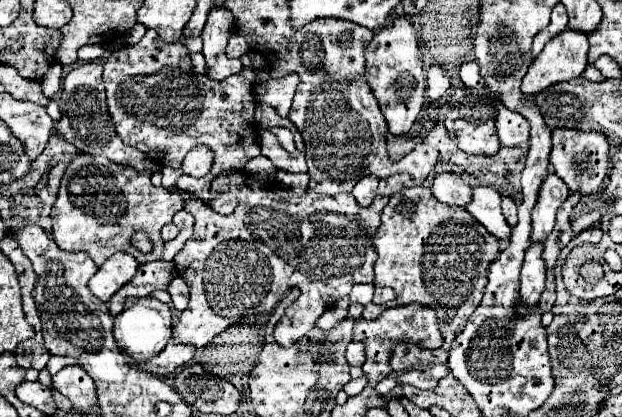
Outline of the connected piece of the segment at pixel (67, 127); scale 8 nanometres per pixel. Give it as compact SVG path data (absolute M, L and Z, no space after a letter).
M80 63L76 69L72 69L66 79L62 81L60 91L60 111L62 119L54 127L54 135L64 137L68 143L72 143L78 151L88 155L104 155L114 163L136 167L138 171L156 171L158 165L148 159L138 149L128 147L118 135L116 127L112 123L112 117L108 113L106 105L106 91L102 83L102 65L100 63Z

